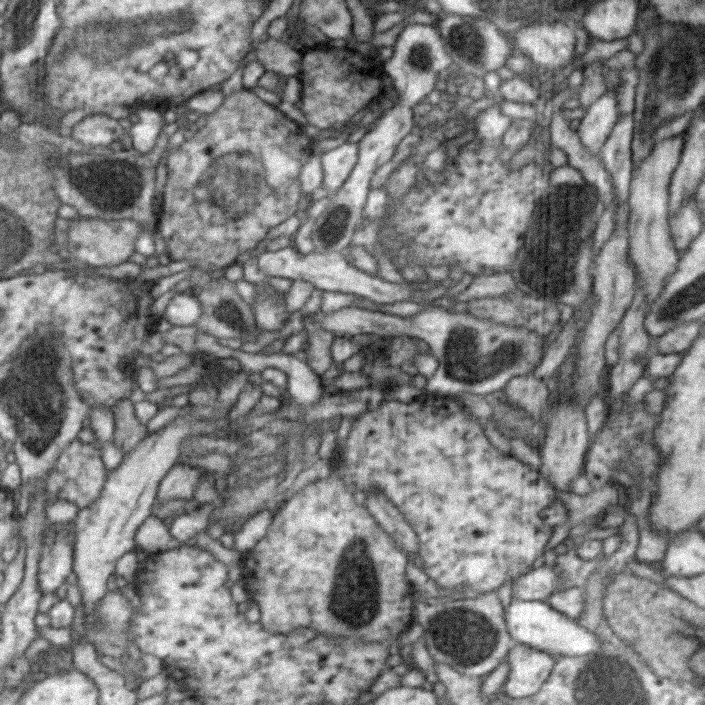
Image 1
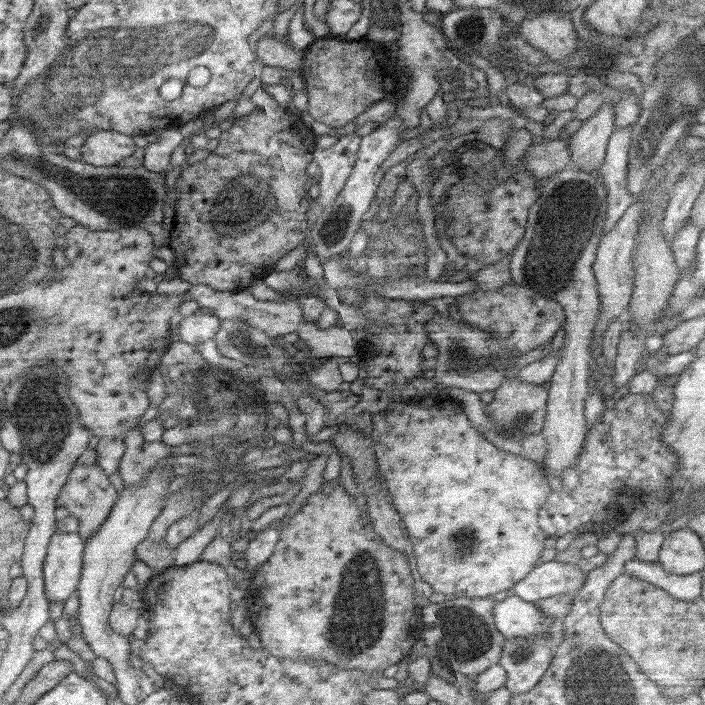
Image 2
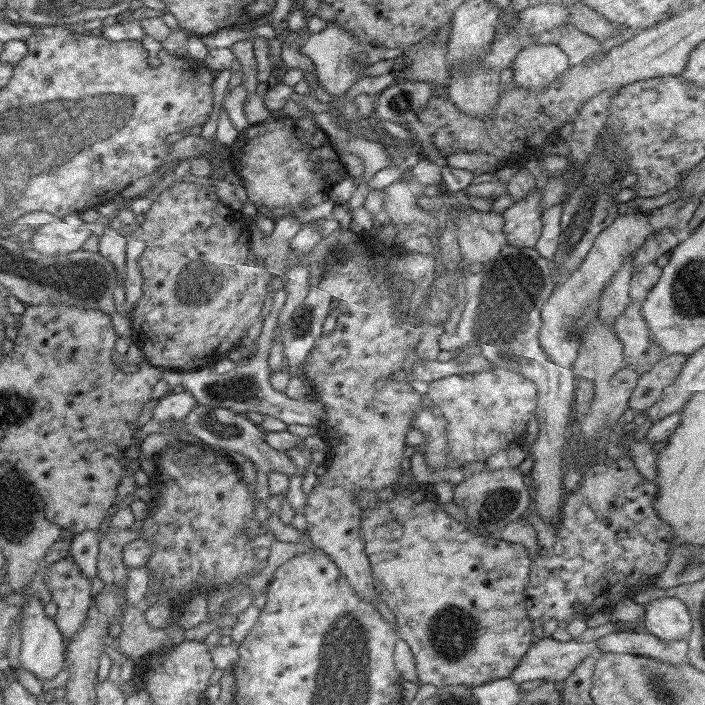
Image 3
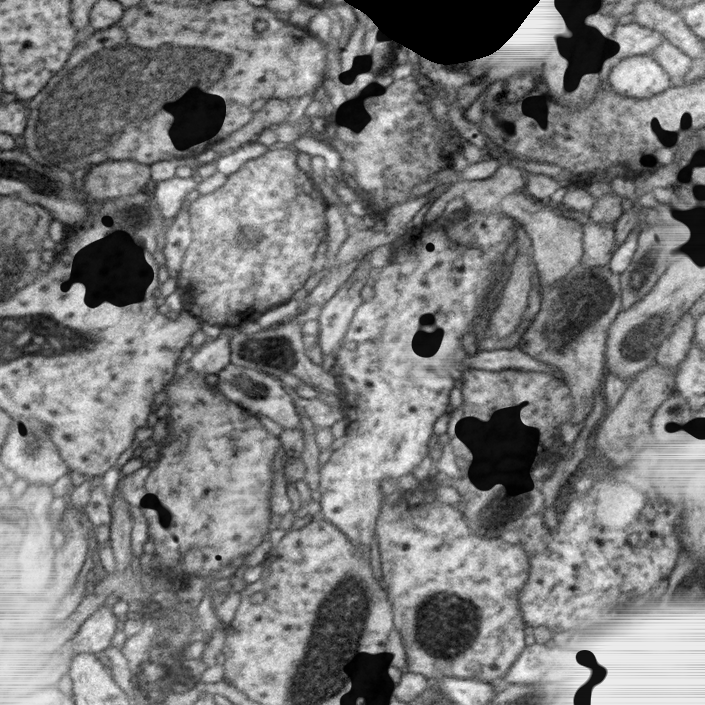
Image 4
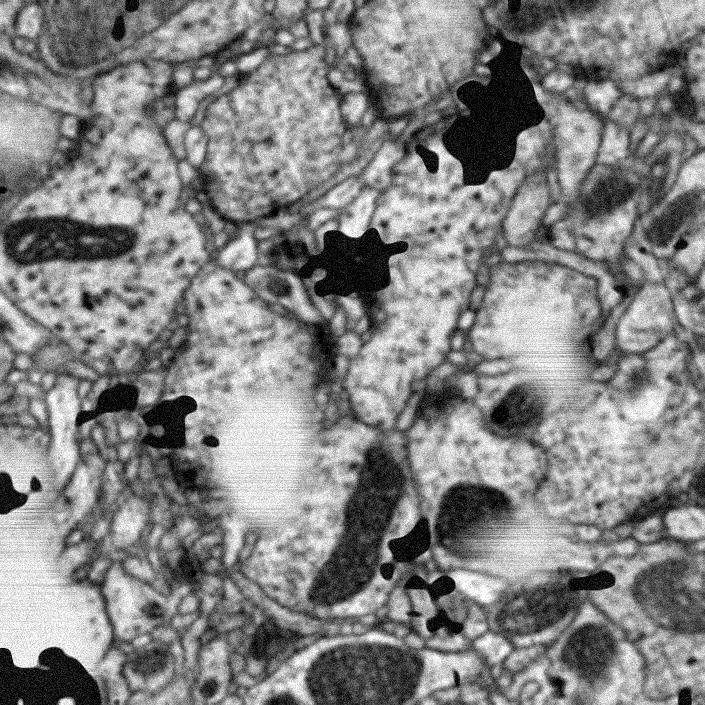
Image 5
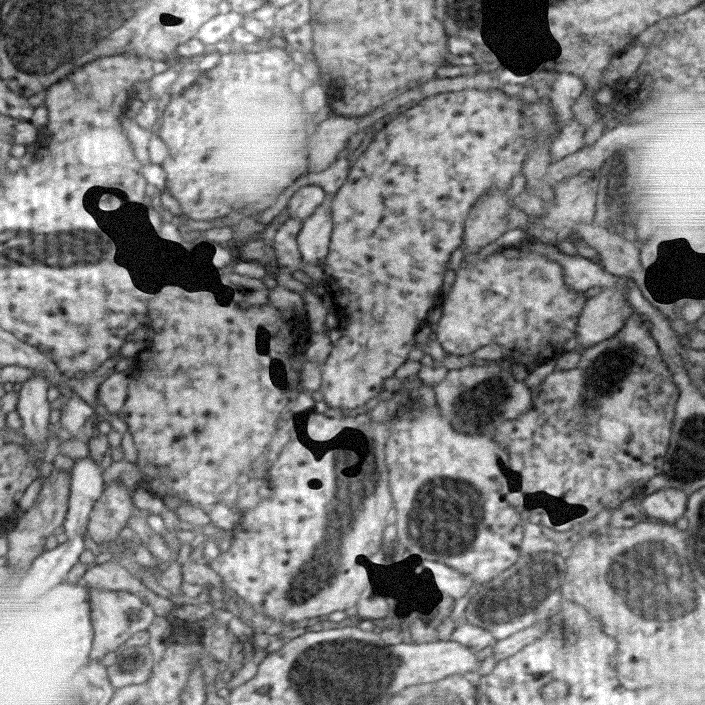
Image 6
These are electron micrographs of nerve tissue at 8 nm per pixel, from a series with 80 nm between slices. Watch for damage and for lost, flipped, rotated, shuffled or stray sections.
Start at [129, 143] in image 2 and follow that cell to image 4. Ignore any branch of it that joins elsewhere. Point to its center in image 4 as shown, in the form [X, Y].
[110, 180]

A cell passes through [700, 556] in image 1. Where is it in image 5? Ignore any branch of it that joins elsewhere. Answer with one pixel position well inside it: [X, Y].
[689, 524]

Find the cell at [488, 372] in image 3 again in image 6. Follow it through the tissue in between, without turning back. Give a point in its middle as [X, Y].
[532, 314]

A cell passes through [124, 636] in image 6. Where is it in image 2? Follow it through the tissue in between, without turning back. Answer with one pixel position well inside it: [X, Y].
[108, 557]

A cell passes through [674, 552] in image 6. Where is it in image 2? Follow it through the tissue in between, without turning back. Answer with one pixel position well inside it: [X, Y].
[682, 645]

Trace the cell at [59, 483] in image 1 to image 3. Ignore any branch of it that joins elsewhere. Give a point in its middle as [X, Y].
[73, 591]

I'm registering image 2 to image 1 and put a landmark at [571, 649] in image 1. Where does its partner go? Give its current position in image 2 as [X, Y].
[567, 649]

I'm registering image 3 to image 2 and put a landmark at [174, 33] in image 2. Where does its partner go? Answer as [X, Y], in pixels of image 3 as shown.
[96, 109]

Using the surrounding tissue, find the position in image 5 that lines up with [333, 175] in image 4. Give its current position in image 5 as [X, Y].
[353, 71]

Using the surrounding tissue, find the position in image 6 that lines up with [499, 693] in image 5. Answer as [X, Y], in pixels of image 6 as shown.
[480, 685]

